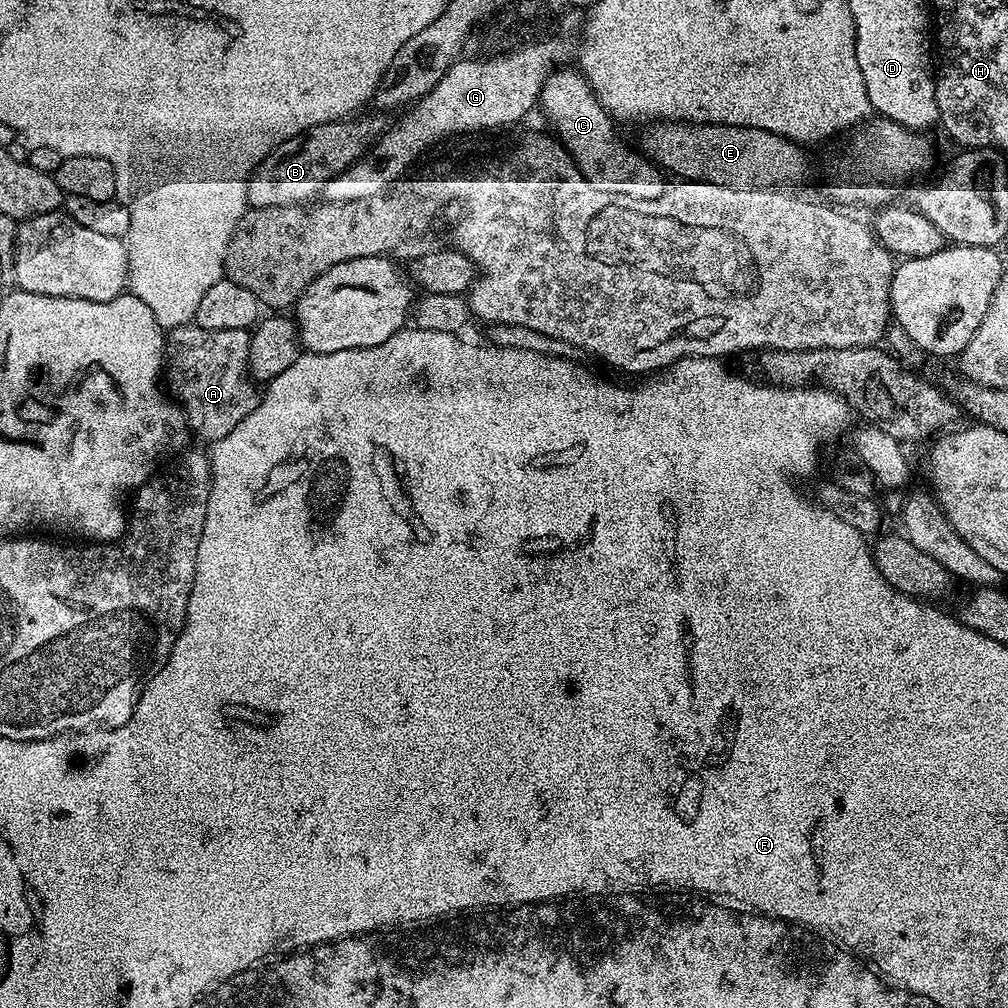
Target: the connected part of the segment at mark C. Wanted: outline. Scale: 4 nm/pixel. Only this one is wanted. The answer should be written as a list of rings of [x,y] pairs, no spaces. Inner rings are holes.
[[[563,68],[549,76],[549,83],[540,91],[538,104],[552,122],[559,143],[596,190],[623,194],[640,201],[663,194],[666,182],[660,176],[661,171],[643,155],[640,157],[630,150],[626,151],[617,142],[615,123],[579,71]]]

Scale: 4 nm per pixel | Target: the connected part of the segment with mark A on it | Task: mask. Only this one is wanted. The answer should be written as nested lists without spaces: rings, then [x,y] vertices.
[[[193,322],[167,333],[164,346],[167,387],[170,392],[172,387],[171,395],[178,401],[189,429],[195,435],[197,432],[205,442],[226,438],[226,434],[230,434],[230,430],[234,430],[234,426],[238,426],[238,422],[260,403],[261,393],[249,375],[249,350],[250,332],[247,328],[211,332]]]

